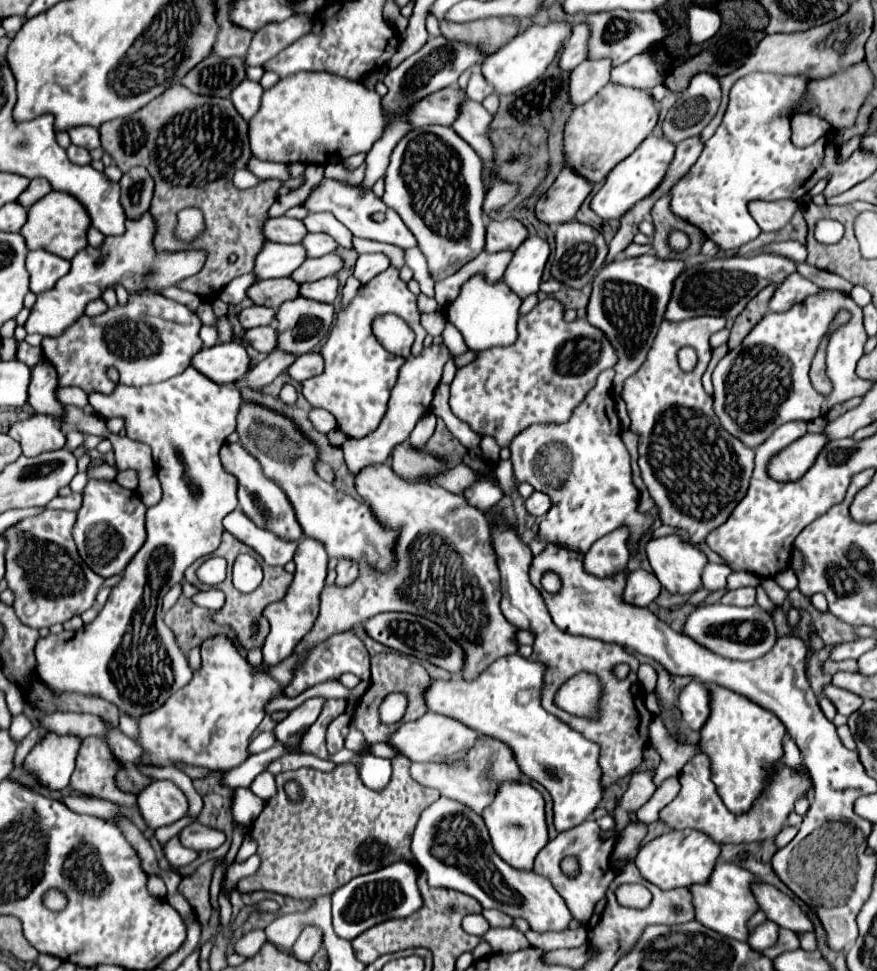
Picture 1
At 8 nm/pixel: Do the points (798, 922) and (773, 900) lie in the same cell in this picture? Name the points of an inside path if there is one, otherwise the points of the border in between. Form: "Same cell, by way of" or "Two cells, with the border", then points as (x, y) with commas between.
Same cell, by way of (786, 909)

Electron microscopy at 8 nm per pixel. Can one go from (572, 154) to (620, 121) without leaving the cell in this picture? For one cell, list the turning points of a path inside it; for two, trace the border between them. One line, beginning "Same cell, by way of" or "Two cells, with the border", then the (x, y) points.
Same cell, by way of (595, 132)

